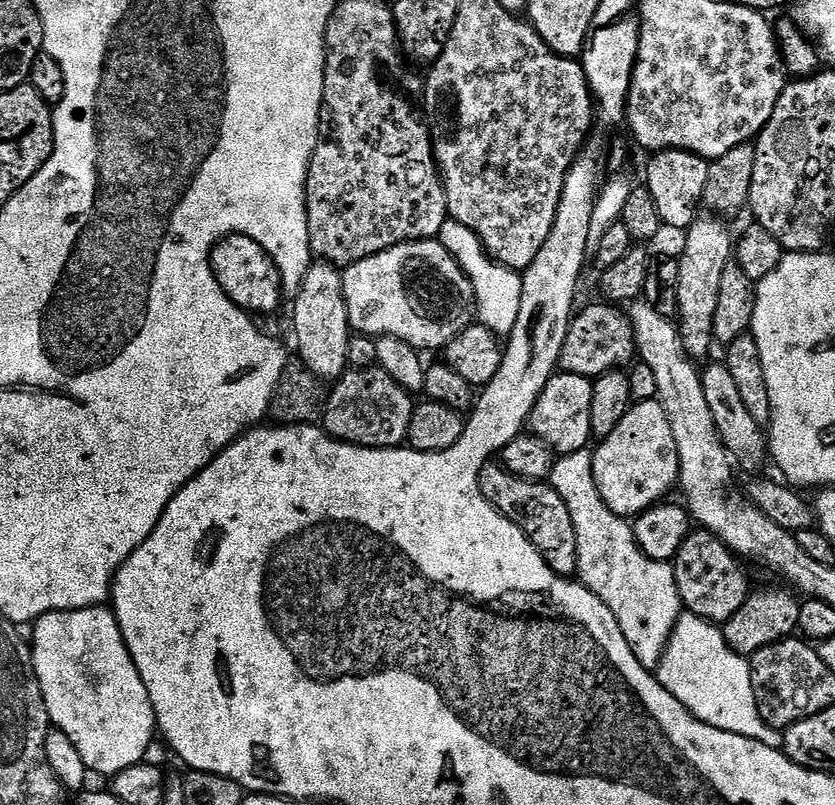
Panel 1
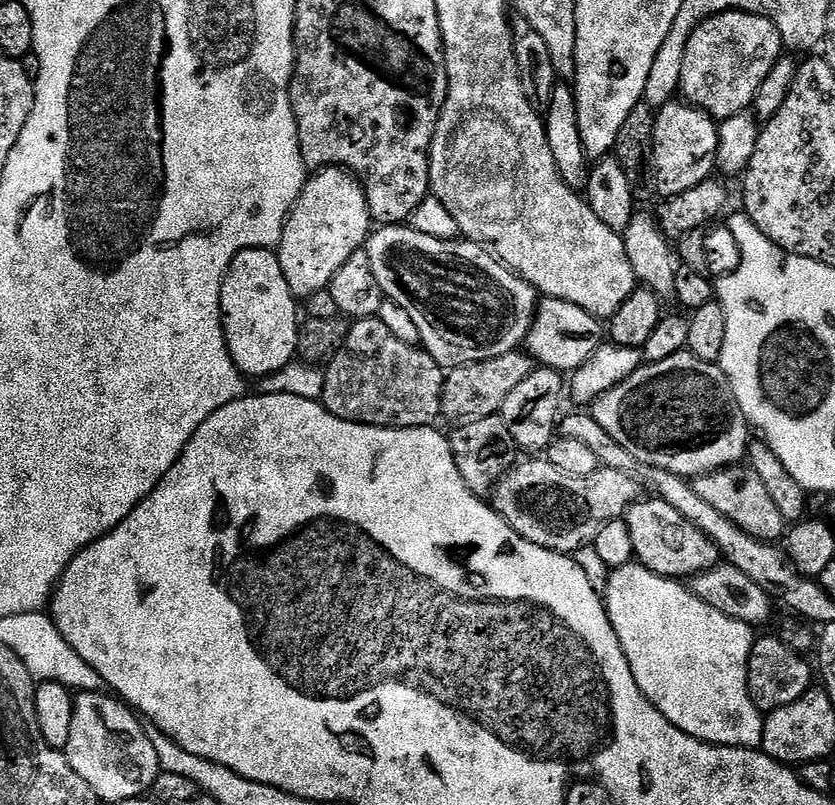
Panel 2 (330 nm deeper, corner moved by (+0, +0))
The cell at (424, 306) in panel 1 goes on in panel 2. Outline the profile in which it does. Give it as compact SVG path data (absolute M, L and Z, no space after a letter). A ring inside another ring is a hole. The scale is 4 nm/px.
M390 224L377 227L369 235L366 251L370 266L374 266L374 278L378 278L385 297L414 318L424 351L429 352L441 368L451 370L463 364L498 358L517 351L525 343L536 313L538 293L500 263L487 247L465 239L430 238L430 234L422 234L411 226Z

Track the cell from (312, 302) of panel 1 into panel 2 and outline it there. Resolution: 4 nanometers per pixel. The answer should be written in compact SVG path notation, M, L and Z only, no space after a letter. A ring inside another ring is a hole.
M325 168L313 176L316 177L305 183L298 202L289 212L278 245L282 274L286 274L286 282L297 298L325 291L334 274L346 266L346 260L367 245L374 228L364 185L351 171Z

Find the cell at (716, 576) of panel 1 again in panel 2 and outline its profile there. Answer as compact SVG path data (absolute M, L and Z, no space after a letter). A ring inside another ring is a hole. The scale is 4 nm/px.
M644 498L633 504L626 517L630 526L630 538L634 538L635 559L639 563L645 564L661 578L668 579L669 576L672 580L697 576L721 563L718 546L709 536L702 534L694 522L682 518L682 514L678 514L678 510L674 510L674 506L665 500L651 499Z

